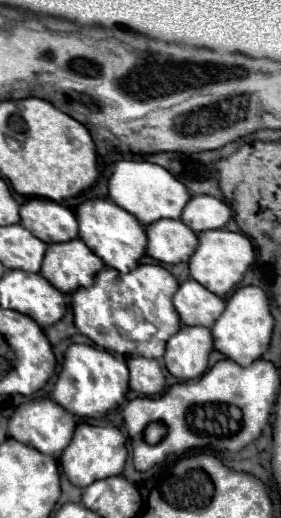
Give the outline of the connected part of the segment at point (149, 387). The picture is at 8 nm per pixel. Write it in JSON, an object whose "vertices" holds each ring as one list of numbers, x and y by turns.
{"vertices":[[131,356,127,360,129,366,129,388,143,396,161,394,165,388,165,376,157,360,149,360,143,356]]}

